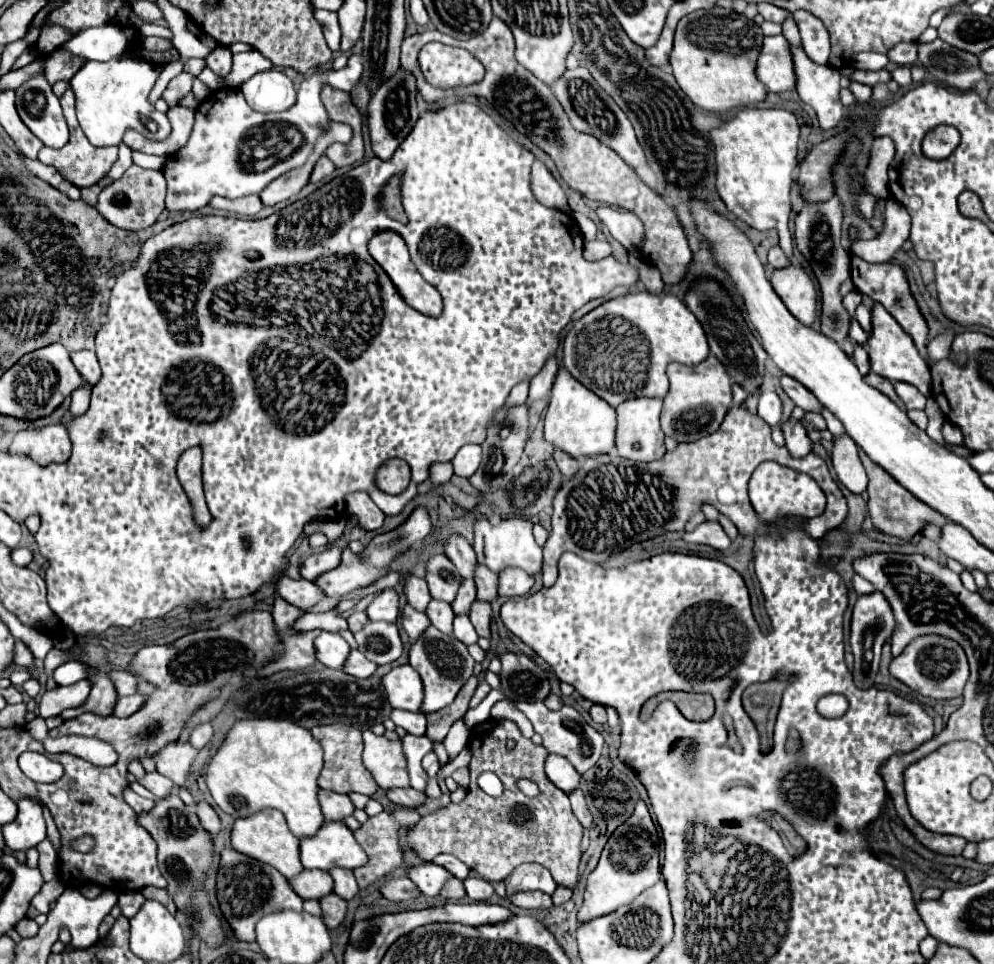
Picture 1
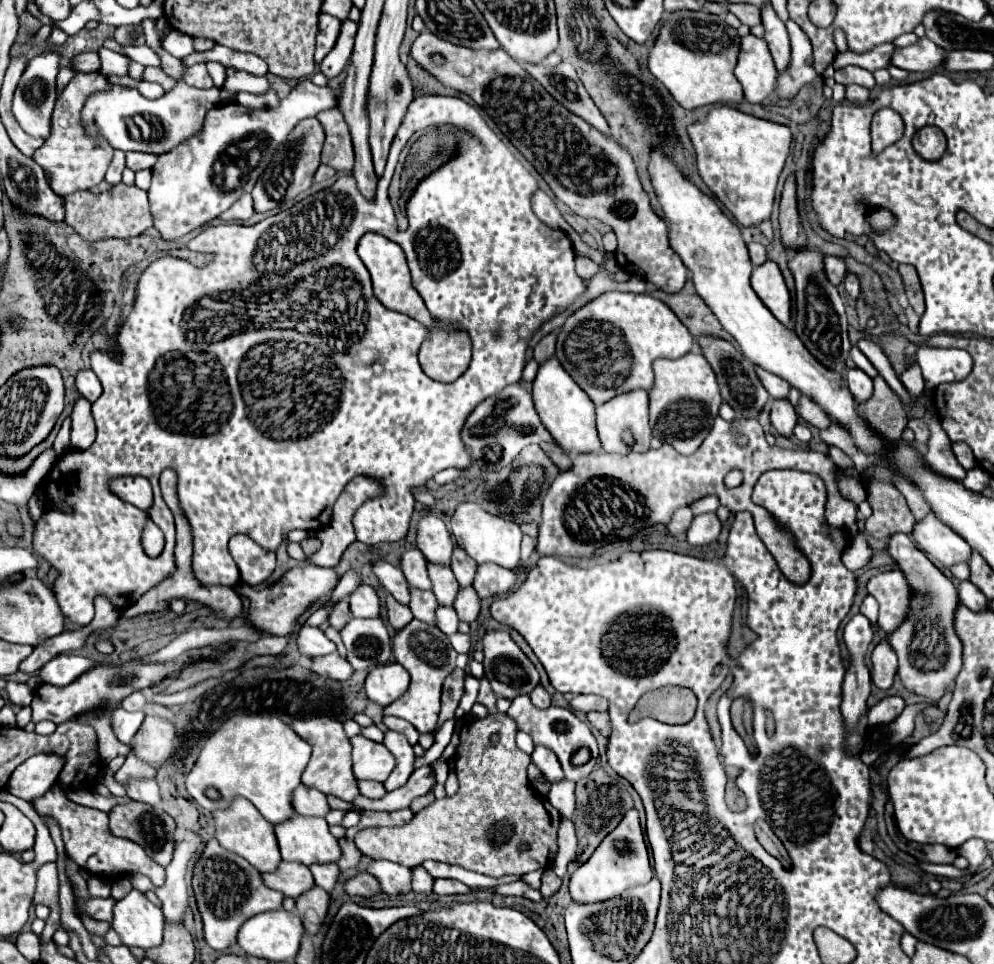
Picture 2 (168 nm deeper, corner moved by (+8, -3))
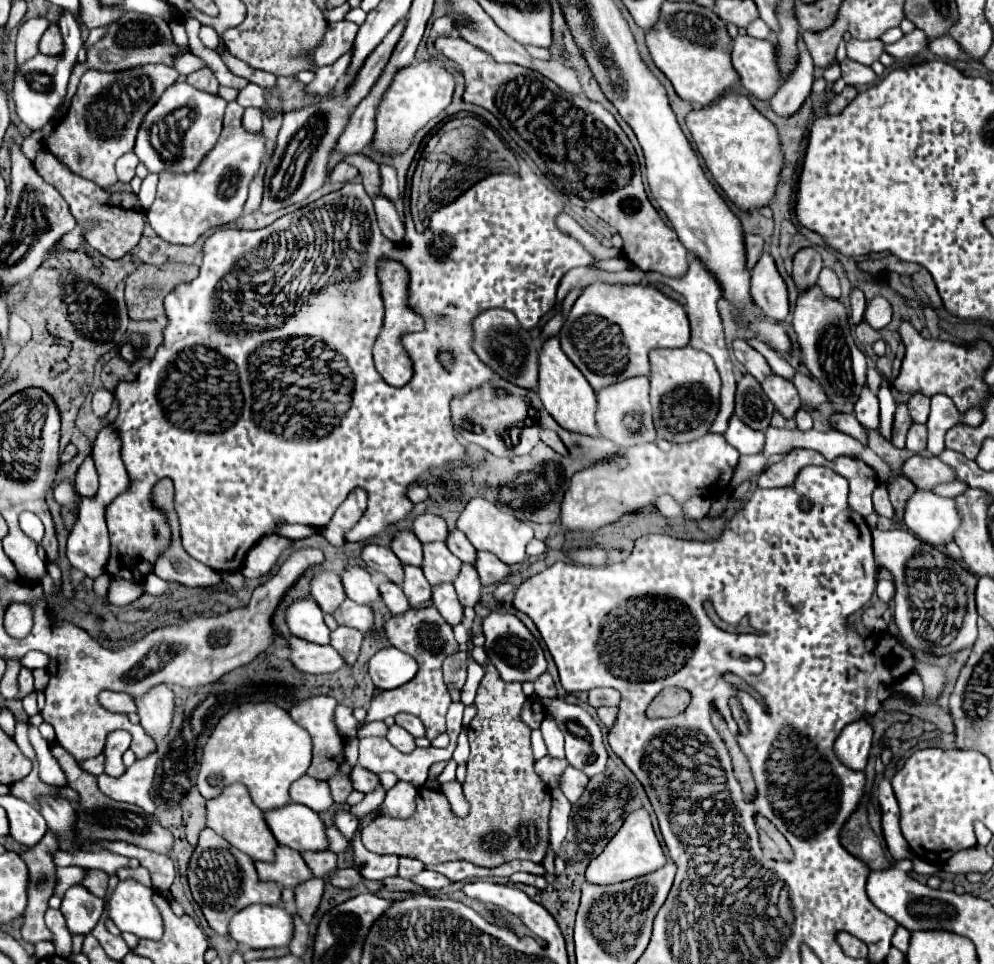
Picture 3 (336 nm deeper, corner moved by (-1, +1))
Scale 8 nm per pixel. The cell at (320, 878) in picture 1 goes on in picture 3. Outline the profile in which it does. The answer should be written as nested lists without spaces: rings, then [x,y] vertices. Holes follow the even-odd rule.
[[[284,846],[276,848],[276,860],[272,864],[256,862],[256,870],[260,880],[276,882],[282,888],[292,888],[292,890],[304,880],[312,878],[312,870],[304,864],[302,854]]]

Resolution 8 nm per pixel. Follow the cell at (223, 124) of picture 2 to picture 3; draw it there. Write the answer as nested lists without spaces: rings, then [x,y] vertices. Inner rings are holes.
[[[230,102],[226,106],[226,114],[224,114],[224,128],[222,128],[222,134],[216,142],[216,146],[208,152],[208,156],[204,156],[204,160],[200,162],[200,166],[194,170],[194,172],[188,172],[188,174],[176,174],[176,172],[160,172],[160,182],[158,182],[158,194],[156,194],[156,200],[152,204],[152,208],[146,212],[146,220],[150,222],[150,226],[156,230],[156,234],[160,238],[164,238],[166,242],[170,244],[194,244],[208,228],[216,228],[216,226],[224,226],[228,222],[234,222],[240,214],[242,214],[242,206],[246,202],[246,196],[248,196],[248,182],[254,180],[256,172],[260,170],[262,166],[262,158],[266,154],[266,136],[264,132],[248,132],[244,126],[242,126],[242,106],[238,106],[236,102]],[[224,178],[236,178],[236,184],[234,184],[234,192],[222,192],[220,186],[222,186],[222,180]]]

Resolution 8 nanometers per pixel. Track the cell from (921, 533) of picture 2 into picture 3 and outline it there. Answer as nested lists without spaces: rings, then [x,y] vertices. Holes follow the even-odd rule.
[[[916,490],[906,504],[904,522],[918,540],[944,550],[960,528],[960,512],[952,498]]]

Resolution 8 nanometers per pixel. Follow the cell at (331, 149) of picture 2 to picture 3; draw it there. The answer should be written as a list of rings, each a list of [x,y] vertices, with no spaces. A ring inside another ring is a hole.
[[[360,152],[356,156],[348,156],[348,164],[358,168],[366,192],[370,196],[376,196],[376,192],[380,192],[380,170],[378,170],[378,164],[372,158],[368,158],[368,156],[360,154]]]

